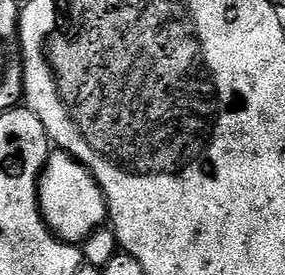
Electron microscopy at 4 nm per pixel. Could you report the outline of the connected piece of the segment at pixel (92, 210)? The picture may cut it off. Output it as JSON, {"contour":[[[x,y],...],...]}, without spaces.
{"contour":[[[57,149],[51,152],[39,179],[38,205],[50,230],[62,242],[75,245],[86,241],[108,217],[106,199],[90,171],[66,151]]]}

